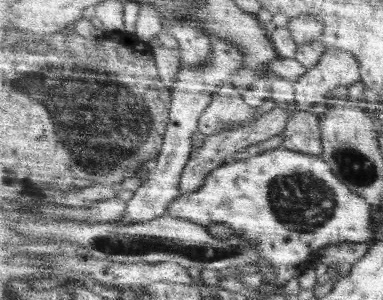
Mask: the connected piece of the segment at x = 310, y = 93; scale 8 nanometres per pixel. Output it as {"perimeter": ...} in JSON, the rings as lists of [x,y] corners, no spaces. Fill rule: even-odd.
{"perimeter":[[[336,48],[328,49],[324,58],[314,68],[309,69],[308,74],[297,80],[296,94],[298,101],[296,101],[295,108],[298,111],[310,112],[315,104],[323,102],[322,98],[331,96],[331,92],[335,88],[340,88],[340,86],[349,87],[352,84],[358,84],[360,81],[362,81],[362,64],[358,62],[356,54]]]}

